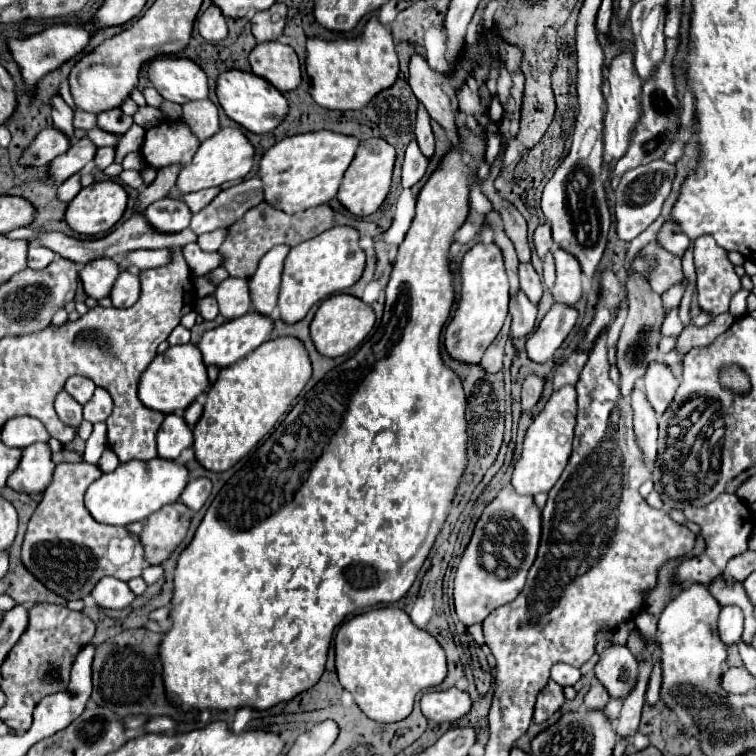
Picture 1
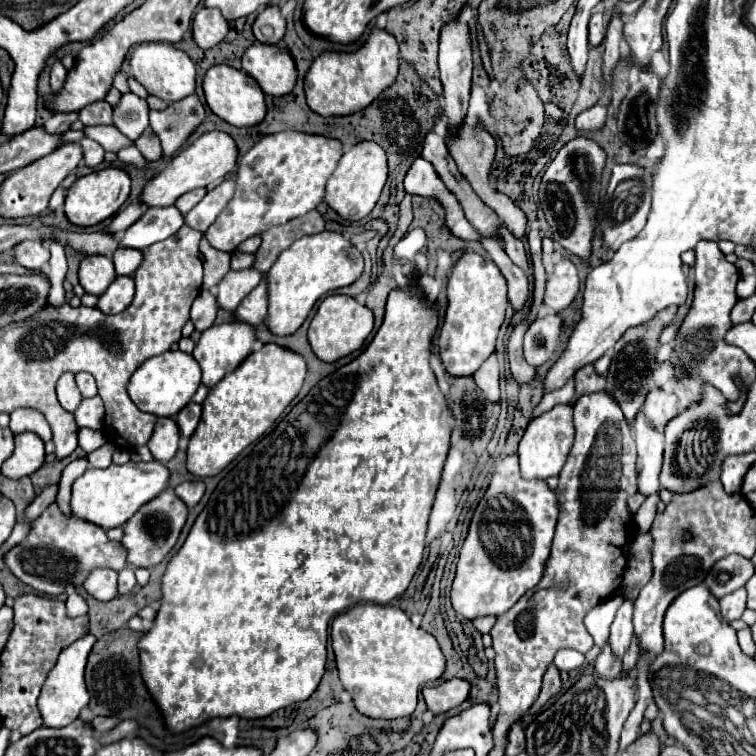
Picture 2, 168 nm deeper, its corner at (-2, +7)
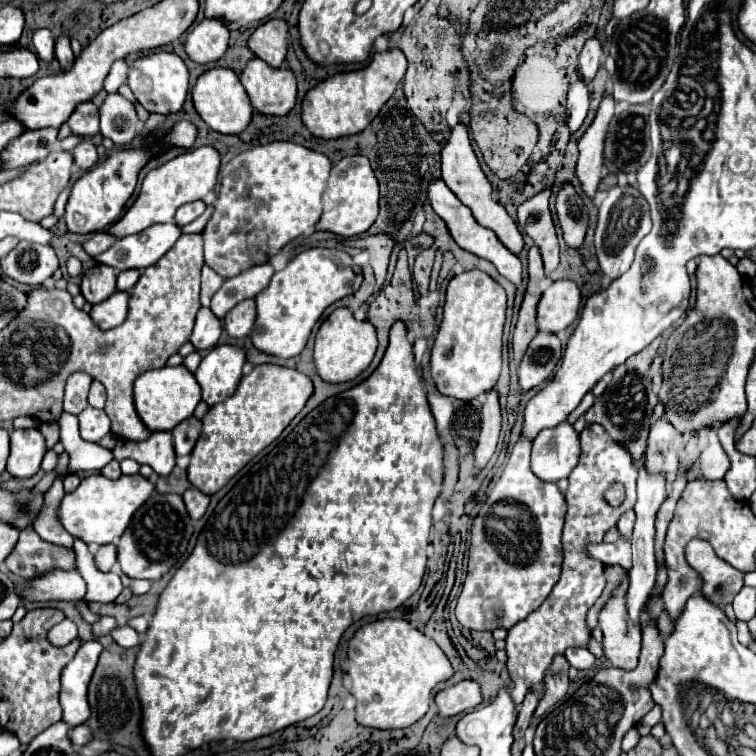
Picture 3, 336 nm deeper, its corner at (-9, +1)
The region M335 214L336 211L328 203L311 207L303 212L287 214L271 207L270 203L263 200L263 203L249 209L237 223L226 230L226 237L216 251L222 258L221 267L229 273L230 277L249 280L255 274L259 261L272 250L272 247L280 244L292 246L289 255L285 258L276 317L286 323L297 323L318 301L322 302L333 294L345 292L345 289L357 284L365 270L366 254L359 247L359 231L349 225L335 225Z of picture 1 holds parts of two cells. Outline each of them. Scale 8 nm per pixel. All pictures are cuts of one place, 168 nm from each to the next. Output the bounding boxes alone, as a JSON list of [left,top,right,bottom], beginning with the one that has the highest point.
[[216,203,335,279],[276,225,366,323]]

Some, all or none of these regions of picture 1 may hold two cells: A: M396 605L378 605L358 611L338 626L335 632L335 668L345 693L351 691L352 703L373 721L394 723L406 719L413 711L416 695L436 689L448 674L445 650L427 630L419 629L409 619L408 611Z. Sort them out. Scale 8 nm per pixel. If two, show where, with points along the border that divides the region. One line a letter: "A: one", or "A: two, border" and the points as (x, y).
A: one

